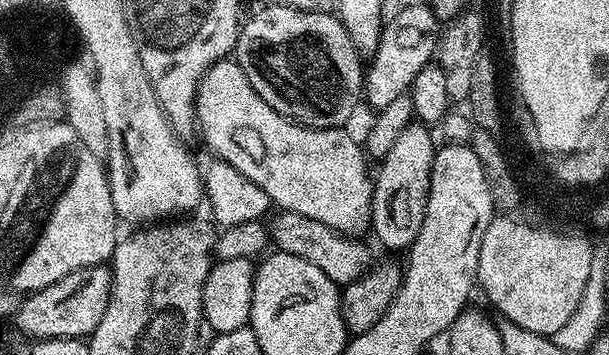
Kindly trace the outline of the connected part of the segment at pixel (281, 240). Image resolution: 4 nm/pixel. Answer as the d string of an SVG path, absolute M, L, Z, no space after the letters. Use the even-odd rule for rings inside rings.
M277 211L270 220L271 241L275 247L286 254L294 254L298 258L306 258L306 262L314 262L326 278L330 278L337 286L352 284L363 276L370 267L368 248L359 239L343 236L330 226L318 222L314 218L306 218L297 212Z

